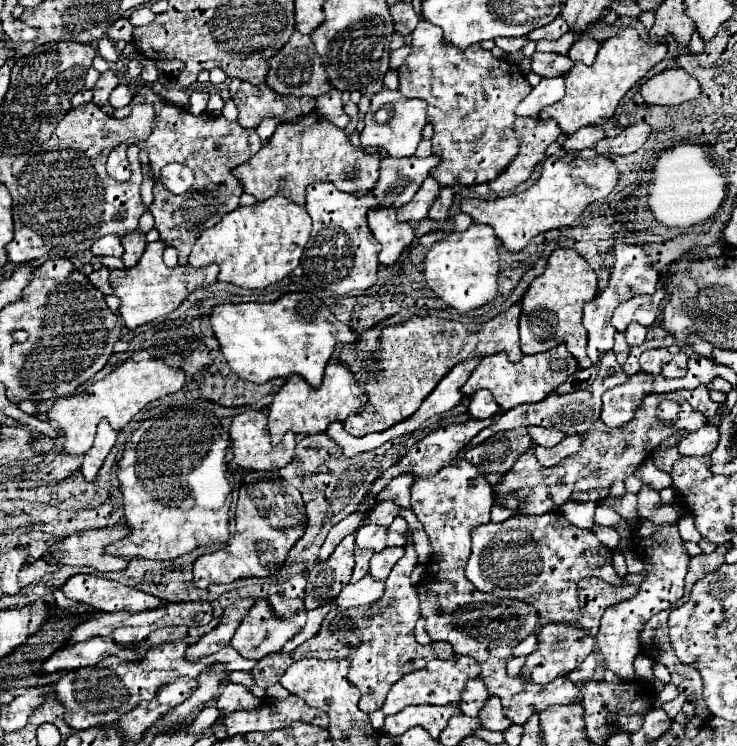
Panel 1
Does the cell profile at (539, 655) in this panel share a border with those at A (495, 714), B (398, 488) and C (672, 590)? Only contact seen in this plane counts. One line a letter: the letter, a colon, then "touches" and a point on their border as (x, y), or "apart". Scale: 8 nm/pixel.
A: apart
B: apart
C: touches (594, 644)

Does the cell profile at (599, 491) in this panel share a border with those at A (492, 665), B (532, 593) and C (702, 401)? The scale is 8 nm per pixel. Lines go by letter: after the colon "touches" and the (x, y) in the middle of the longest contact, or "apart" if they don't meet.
A: touches (493, 493)
B: touches (531, 516)
C: touches (693, 408)

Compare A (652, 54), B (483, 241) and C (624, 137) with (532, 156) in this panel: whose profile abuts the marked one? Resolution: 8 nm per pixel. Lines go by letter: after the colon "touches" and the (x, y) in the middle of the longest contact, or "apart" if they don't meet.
A: touches (555, 121)
B: apart
C: apart

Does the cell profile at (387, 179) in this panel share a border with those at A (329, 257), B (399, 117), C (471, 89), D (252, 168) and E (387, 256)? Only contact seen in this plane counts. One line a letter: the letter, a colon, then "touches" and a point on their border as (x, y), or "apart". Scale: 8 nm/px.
A: touches (376, 196)
B: touches (401, 157)
C: touches (438, 161)
D: touches (378, 174)
E: touches (387, 206)

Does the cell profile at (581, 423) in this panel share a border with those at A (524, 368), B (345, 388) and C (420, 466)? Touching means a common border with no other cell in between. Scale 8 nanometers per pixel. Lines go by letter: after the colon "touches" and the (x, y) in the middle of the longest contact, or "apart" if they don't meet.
A: touches (525, 403)
B: apart
C: touches (481, 429)

